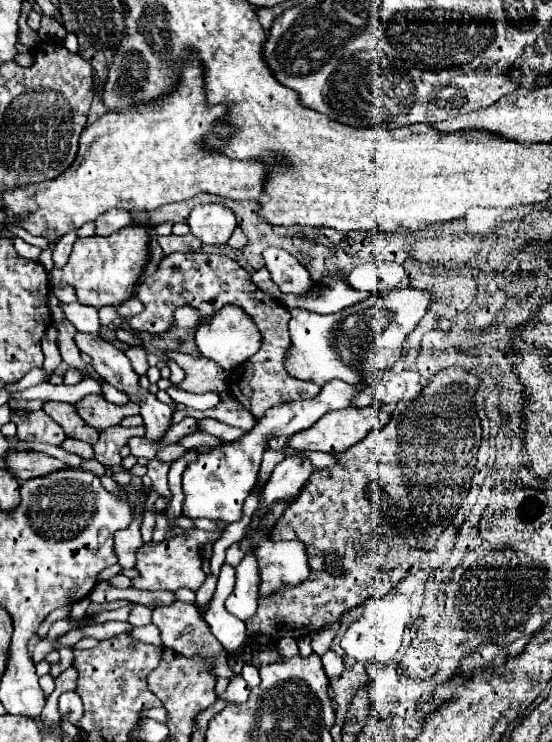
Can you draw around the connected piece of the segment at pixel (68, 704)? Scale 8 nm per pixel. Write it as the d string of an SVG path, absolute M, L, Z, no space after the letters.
M62 693L58 699L58 711L64 721L70 721L72 725L76 725L84 717L82 699L76 693Z

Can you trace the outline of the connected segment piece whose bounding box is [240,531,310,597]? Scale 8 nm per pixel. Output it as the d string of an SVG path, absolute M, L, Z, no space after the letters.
M257 531L248 534L240 541L240 549L244 553L250 551L250 546L254 546L254 557L258 557L258 573L260 573L258 595L260 597L270 597L288 585L300 585L310 575L306 545L298 540L274 542L270 541L270 537L266 536L265 531Z

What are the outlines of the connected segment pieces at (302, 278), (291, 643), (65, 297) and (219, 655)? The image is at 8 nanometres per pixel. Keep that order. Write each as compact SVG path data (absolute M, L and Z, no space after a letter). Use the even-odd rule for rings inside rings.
M268 247L262 253L266 269L270 271L272 281L280 287L280 293L306 293L312 285L310 273L284 249Z
M282 637L276 641L276 651L280 653L280 657L292 657L298 653L298 645L296 639L292 637Z
M60 283L60 285L54 285L54 295L64 301L64 303L70 303L70 301L76 301L76 293L74 293L74 287L72 285L66 285L66 283Z
M174 601L170 605L156 607L154 615L152 615L152 623L156 623L160 627L164 647L170 647L170 649L182 653L184 657L198 655L202 659L212 659L214 661L212 673L214 673L216 679L232 677L232 669L228 667L228 653L222 649L220 641L212 635L210 625L206 623L198 605L190 605L190 603L184 603L184 601ZM184 635L186 635L186 639L184 639Z

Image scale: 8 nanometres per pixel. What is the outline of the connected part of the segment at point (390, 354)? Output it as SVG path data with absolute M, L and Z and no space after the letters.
M400 289L384 297L372 295L334 315L318 315L294 307L290 309L292 347L284 361L286 369L298 379L316 381L318 385L330 379L342 379L346 383L372 381L372 375L366 373L376 373L394 365L402 355L402 341L426 315L432 299L432 291Z

